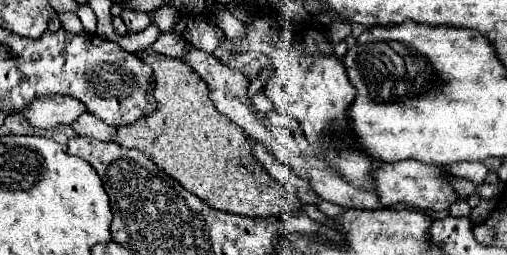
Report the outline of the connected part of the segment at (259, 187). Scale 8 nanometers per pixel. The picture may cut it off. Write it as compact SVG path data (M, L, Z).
M139 52L143 60L153 68L155 92L159 106L151 116L139 124L117 128L115 142L127 148L137 148L149 156L159 168L165 168L169 176L179 180L191 194L199 196L207 206L251 218L281 216L283 212L303 212L303 202L293 190L263 168L255 158L253 140L223 116L211 102L211 90L195 70L181 62L155 52Z

